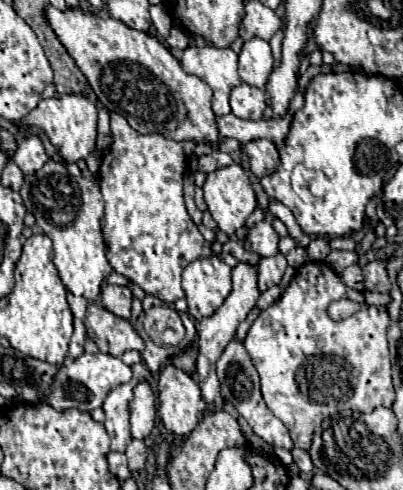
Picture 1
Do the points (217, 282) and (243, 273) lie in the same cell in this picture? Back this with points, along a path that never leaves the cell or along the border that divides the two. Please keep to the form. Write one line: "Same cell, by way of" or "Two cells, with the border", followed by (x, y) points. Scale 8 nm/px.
Two cells, with the border (196, 322), (202, 318), (212, 316), (230, 295), (231, 273), (233, 269)

